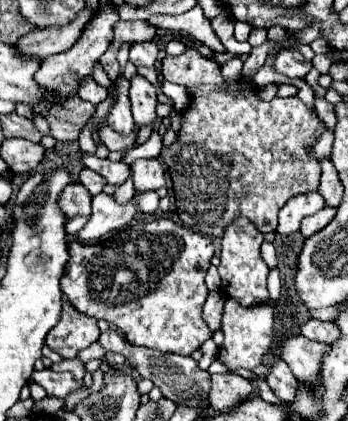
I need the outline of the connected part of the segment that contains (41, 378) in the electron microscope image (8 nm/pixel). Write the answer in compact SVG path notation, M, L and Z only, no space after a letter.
M46 368L42 372L34 370L32 380L38 382L48 394L52 394L56 398L66 398L74 390L88 390L88 386L84 384L84 380L76 380L76 376L72 372L56 374L50 368Z

